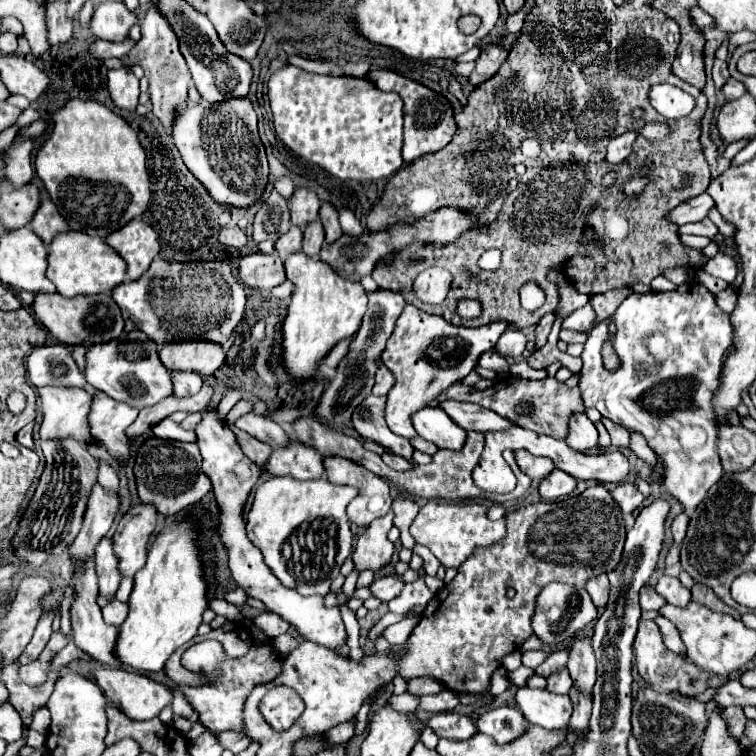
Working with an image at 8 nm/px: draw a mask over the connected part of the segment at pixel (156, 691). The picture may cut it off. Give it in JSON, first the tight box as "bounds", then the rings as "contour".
{"bounds":[92,666,172,720],"contour":[[[104,666],[104,668],[96,668],[92,672],[92,680],[100,686],[104,696],[132,720],[150,720],[150,718],[158,716],[160,710],[172,702],[172,692],[166,686],[162,686],[150,678],[144,678],[142,674],[132,674],[132,672],[114,670],[114,668]]]}

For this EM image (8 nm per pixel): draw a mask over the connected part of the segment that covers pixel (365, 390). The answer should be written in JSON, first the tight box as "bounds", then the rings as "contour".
{"bounds":[316,290,406,430],"contour":[[[378,290],[378,292],[372,292],[368,294],[368,310],[364,314],[364,320],[362,320],[362,326],[360,330],[356,332],[356,338],[350,346],[350,352],[348,356],[340,362],[338,366],[338,374],[336,378],[328,384],[328,390],[324,392],[318,408],[316,408],[316,414],[322,422],[334,426],[336,430],[342,430],[344,424],[348,426],[350,424],[350,416],[354,412],[354,408],[366,398],[372,394],[372,386],[374,386],[374,374],[376,374],[376,366],[374,366],[374,358],[380,356],[380,352],[384,350],[386,346],[386,340],[388,336],[392,334],[394,330],[394,322],[396,318],[400,316],[402,308],[406,306],[404,298],[400,292],[394,292],[394,290]]]}

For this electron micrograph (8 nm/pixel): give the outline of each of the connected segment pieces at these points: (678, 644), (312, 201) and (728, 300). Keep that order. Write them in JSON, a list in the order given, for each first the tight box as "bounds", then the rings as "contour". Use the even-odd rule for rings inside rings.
[{"bounds":[654,618,684,654],"contour":[[[656,618],[654,620],[658,626],[660,626],[660,632],[662,632],[662,638],[664,638],[664,644],[672,650],[672,652],[678,652],[678,654],[684,654],[684,642],[680,640],[680,634],[676,630],[676,626],[672,626],[672,622],[668,622],[666,618]]]},{"bounds":[290,188,320,228],"contour":[[[296,188],[292,198],[290,198],[290,212],[292,212],[292,224],[302,228],[308,226],[308,222],[318,220],[318,210],[320,210],[320,200],[312,190],[306,188]]]},{"bounds":[716,286,736,314],"contour":[[[728,286],[726,290],[718,292],[718,294],[716,294],[716,304],[718,304],[726,314],[730,314],[730,312],[734,310],[734,306],[736,306],[736,290],[732,290],[732,288]]]}]

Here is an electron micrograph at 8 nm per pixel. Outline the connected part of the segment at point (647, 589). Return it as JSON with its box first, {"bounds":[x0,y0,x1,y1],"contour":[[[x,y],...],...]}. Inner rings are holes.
{"bounds":[640,586,666,610],"contour":[[[644,586],[640,590],[640,608],[642,610],[658,610],[664,604],[666,604],[666,600],[652,586]]]}

